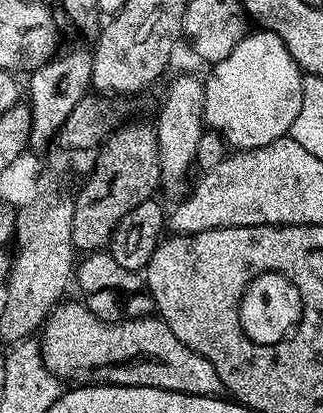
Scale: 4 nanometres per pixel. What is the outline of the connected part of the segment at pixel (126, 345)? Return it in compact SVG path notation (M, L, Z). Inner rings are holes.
M70 300L55 305L40 330L42 358L48 371L88 369L104 361L128 361L124 377L114 377L118 379L118 385L143 385L197 397L223 396L222 380L216 375L216 367L212 367L204 355L184 347L161 317L151 315L135 321L101 321L81 300ZM84 351L90 351L88 357L84 357ZM102 353L112 353L116 359L98 359Z

